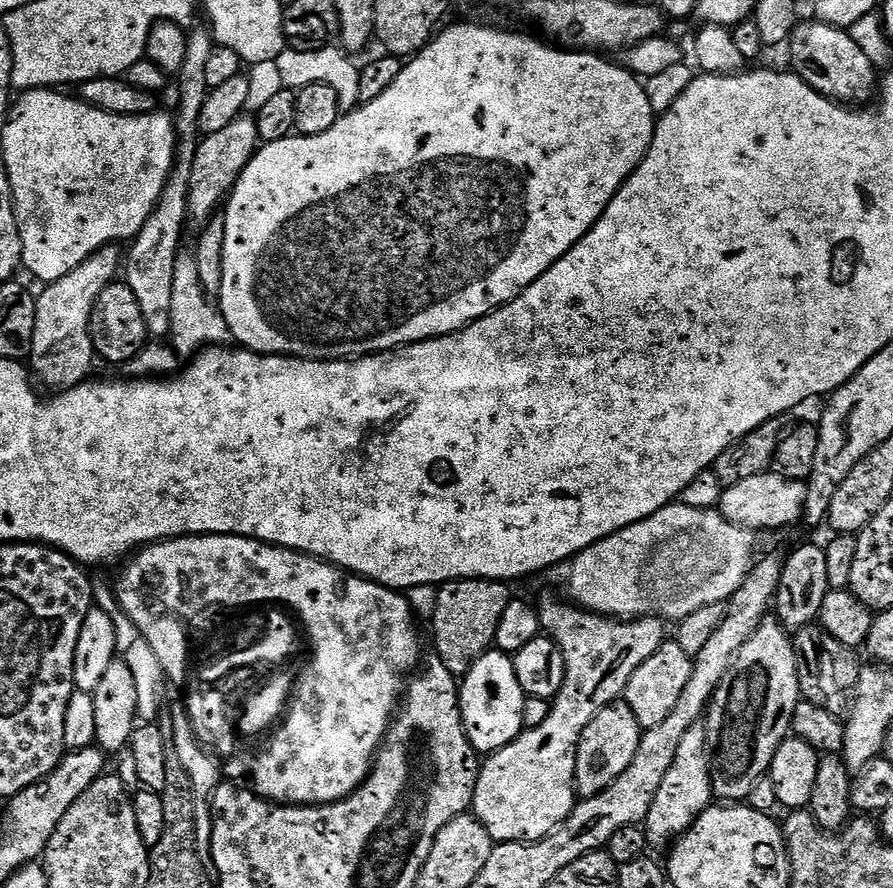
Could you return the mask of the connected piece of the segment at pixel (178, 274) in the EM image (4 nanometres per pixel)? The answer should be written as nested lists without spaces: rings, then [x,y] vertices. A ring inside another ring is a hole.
[[[188,250],[181,251],[180,257],[174,262],[174,286],[170,297],[170,330],[168,336],[170,337],[170,347],[181,358],[191,358],[206,348],[224,346],[232,340],[232,331],[228,329],[226,318],[220,313],[220,309],[214,300],[203,289],[201,275],[198,274],[198,262],[193,253]]]

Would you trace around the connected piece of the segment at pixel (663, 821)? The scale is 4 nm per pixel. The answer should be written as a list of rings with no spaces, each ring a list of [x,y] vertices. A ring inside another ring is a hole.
[[[703,723],[690,726],[682,737],[682,743],[678,745],[678,754],[674,754],[674,766],[670,766],[666,778],[662,778],[662,786],[658,786],[658,794],[654,794],[654,802],[650,802],[648,816],[643,822],[644,833],[649,845],[653,849],[667,849],[680,835],[690,830],[690,826],[707,808],[713,807],[714,797],[712,795],[712,761],[710,759],[710,736],[704,729]]]

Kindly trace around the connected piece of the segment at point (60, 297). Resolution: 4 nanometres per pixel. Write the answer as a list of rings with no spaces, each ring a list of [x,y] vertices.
[[[109,246],[98,250],[90,258],[86,258],[86,262],[82,262],[82,266],[78,266],[74,270],[70,270],[70,274],[66,274],[66,278],[58,278],[53,284],[47,285],[43,290],[44,293],[39,293],[36,296],[36,317],[34,318],[34,342],[32,343],[32,354],[30,357],[30,368],[34,373],[35,379],[39,381],[41,385],[45,384],[46,387],[52,388],[51,390],[67,390],[84,383],[89,379],[90,373],[88,372],[92,368],[92,360],[94,361],[94,349],[92,346],[92,311],[94,306],[98,302],[98,298],[102,294],[102,290],[106,290],[106,286],[113,283],[117,279],[118,273],[122,268],[122,252],[121,249],[116,246]]]

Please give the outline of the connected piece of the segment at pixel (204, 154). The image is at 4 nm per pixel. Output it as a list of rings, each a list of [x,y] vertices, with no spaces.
[[[248,114],[240,115],[237,120],[230,122],[230,126],[218,130],[218,134],[204,136],[197,143],[188,191],[188,215],[193,225],[196,223],[197,226],[204,226],[221,211],[222,205],[231,196],[232,189],[239,184],[240,175],[255,158],[261,144],[256,121]]]

